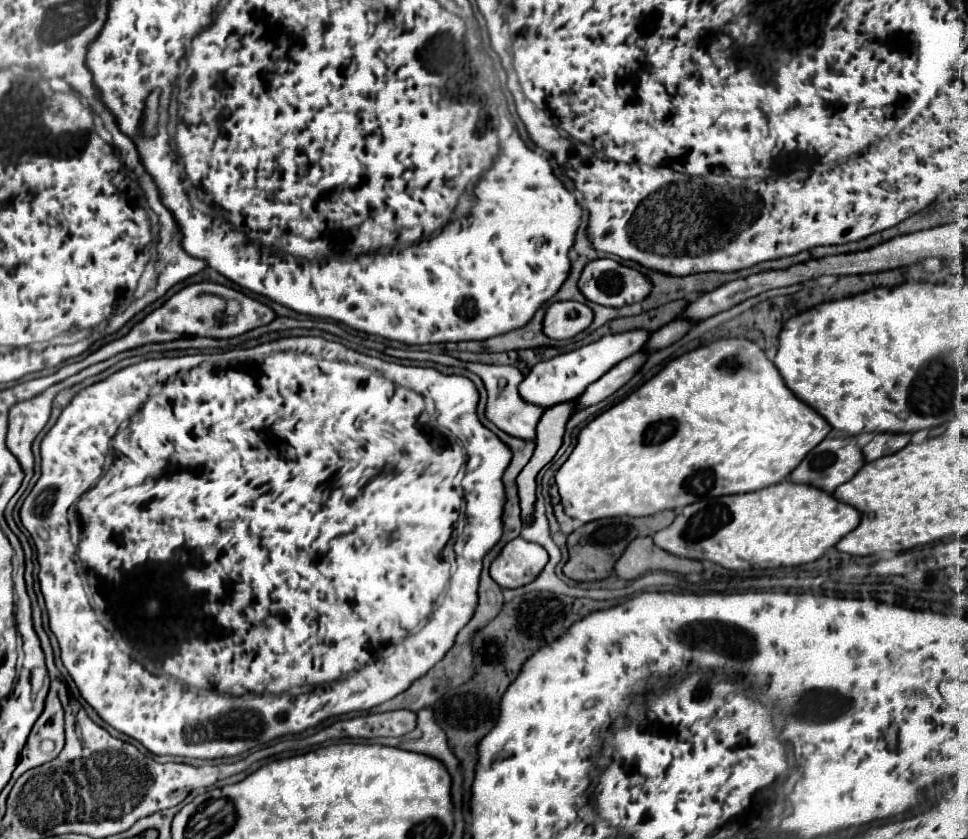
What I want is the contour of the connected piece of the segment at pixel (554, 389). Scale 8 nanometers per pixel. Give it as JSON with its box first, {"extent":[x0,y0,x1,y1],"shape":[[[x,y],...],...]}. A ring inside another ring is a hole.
{"extent":[518,330,650,410],"shape":[[[646,330],[608,334],[608,336],[602,336],[600,340],[592,342],[588,346],[582,346],[582,348],[572,350],[572,352],[560,354],[556,358],[538,362],[528,372],[528,376],[522,380],[522,384],[518,386],[518,394],[528,404],[538,404],[544,410],[552,408],[556,404],[562,404],[562,402],[576,400],[592,382],[596,382],[600,376],[604,376],[612,366],[616,366],[624,358],[632,356],[634,352],[642,350],[642,346],[646,344],[648,336],[650,336],[650,332],[646,332]]]}

